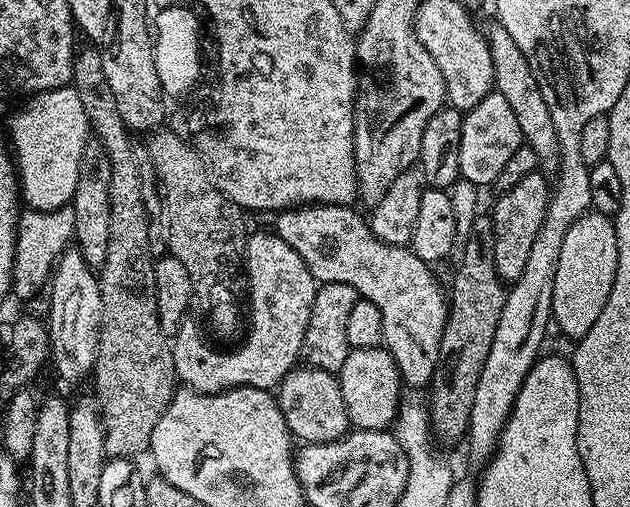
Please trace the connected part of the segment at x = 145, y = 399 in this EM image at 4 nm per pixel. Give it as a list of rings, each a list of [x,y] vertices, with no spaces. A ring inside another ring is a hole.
[[[86,46],[86,49],[79,51],[74,58],[74,78],[72,87],[76,90],[76,94],[80,94],[80,102],[84,102],[84,110],[88,114],[88,122],[90,123],[90,131],[96,137],[97,143],[105,149],[108,162],[111,163],[111,182],[109,183],[108,198],[111,204],[111,226],[108,233],[107,257],[100,269],[98,276],[98,285],[100,286],[100,298],[102,299],[102,325],[99,326],[100,342],[98,343],[98,357],[94,363],[92,373],[92,381],[94,380],[94,388],[96,399],[98,402],[98,410],[102,413],[102,427],[106,429],[106,454],[110,458],[131,458],[130,456],[138,456],[141,452],[145,453],[150,446],[150,435],[156,426],[156,422],[160,422],[160,418],[164,414],[164,410],[168,410],[170,399],[173,398],[176,391],[176,377],[174,374],[174,363],[172,362],[172,350],[170,349],[171,341],[160,326],[160,318],[156,310],[156,278],[154,277],[155,253],[150,253],[150,220],[146,217],[146,196],[142,193],[142,172],[138,169],[138,160],[134,157],[134,144],[130,141],[132,137],[131,129],[126,127],[124,118],[120,116],[120,110],[116,107],[116,94],[112,94],[112,89],[108,87],[108,78],[104,75],[104,62],[102,61],[102,52],[97,47]]]

